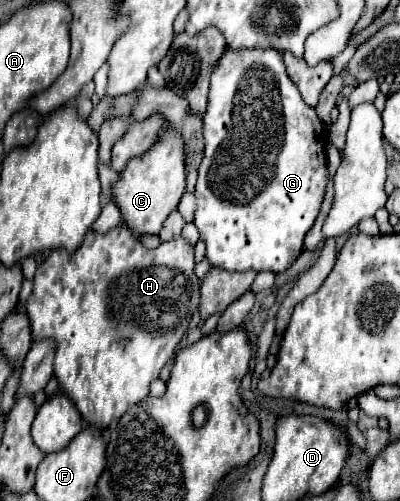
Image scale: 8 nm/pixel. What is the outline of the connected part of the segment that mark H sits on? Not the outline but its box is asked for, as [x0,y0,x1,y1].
[26,225,200,429]

